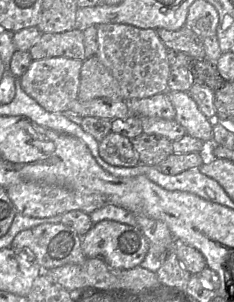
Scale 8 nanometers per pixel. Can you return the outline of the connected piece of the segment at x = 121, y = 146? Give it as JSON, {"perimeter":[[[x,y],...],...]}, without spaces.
{"perimeter":[[[110,132],[99,142],[99,154],[114,166],[135,167],[140,164],[131,139],[114,132]]]}

